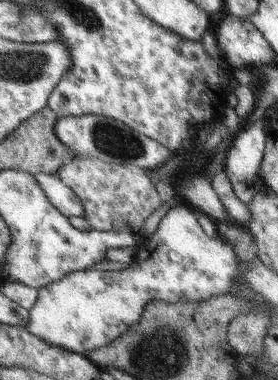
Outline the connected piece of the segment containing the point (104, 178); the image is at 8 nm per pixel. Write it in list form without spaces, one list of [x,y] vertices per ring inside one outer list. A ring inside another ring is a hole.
[[[76,155],[58,170],[60,180],[83,202],[84,218],[97,231],[129,232],[139,235],[144,221],[162,206],[155,184],[138,167],[118,167],[100,159]]]

